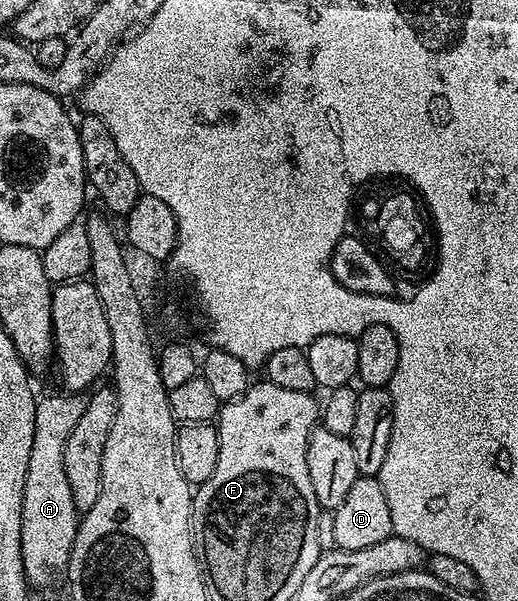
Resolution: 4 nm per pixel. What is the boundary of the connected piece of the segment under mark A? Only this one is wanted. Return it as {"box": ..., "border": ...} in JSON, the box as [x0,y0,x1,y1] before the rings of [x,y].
{"box":[22,392,89,583],"border":[[[74,392],[62,396],[41,397],[36,404],[34,441],[26,472],[24,507],[22,508],[22,560],[29,583],[47,578],[48,570],[67,567],[76,539],[78,511],[66,480],[64,452],[66,440],[89,403],[88,394]]]}

